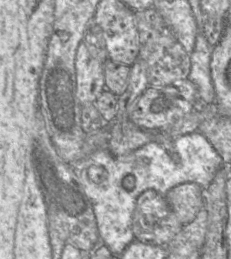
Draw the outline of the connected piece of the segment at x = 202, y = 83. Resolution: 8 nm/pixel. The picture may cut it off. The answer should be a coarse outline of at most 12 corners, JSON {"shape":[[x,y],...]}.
{"shape":[[204,33],[196,34],[188,79],[198,100],[215,103],[211,53]]}

